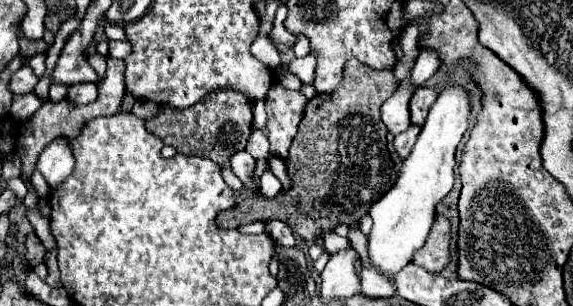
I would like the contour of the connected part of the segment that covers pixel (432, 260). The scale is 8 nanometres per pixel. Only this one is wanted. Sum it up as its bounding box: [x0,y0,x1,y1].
[413,213,451,273]

